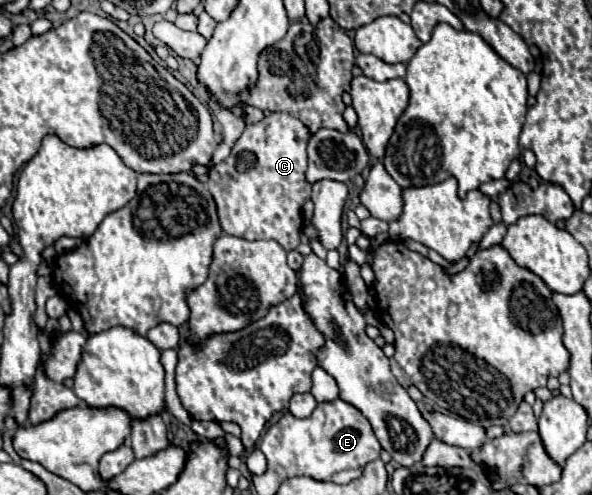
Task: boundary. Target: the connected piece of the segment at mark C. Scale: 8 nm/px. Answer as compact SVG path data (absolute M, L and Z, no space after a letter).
M271 113L263 121L255 125L247 125L239 141L235 143L231 155L217 163L209 171L207 179L207 189L211 191L215 203L217 203L217 213L221 221L221 229L227 235L241 237L247 241L255 239L273 239L287 251L295 249L299 245L299 231L303 227L301 219L301 205L305 199L311 195L311 185L305 181L305 167L307 167L307 141L309 141L309 131L307 127L291 117L289 113Z

